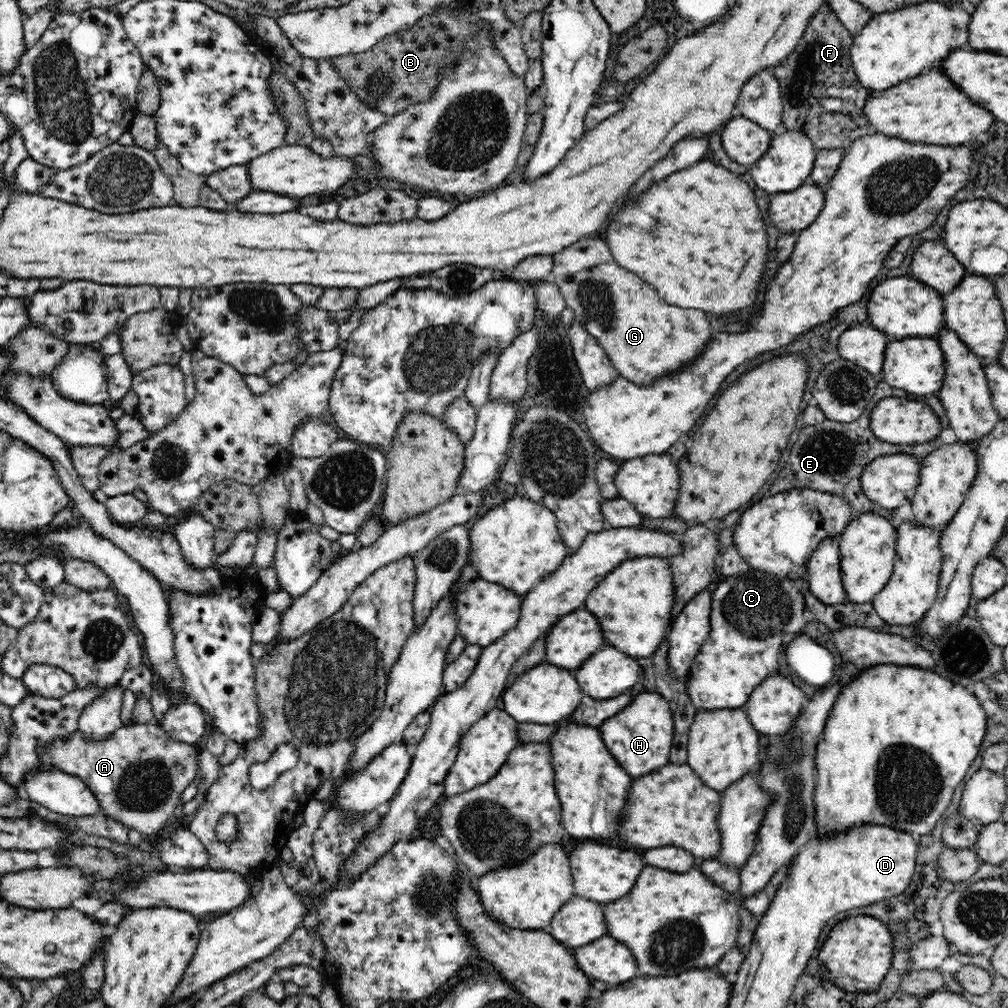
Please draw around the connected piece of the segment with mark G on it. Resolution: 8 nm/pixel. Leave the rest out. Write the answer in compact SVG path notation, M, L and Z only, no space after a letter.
M582 237L552 259L553 282L574 311L575 320L606 350L619 376L634 384L652 384L656 376L676 372L680 364L696 360L704 344L712 340L712 326L704 312L670 306L650 286L642 292L644 282L616 263L602 238Z

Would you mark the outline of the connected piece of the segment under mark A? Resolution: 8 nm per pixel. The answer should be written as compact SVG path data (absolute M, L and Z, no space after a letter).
M158 724L123 725L107 739L88 742L76 729L65 741L38 749L43 764L79 776L95 793L108 818L146 836L162 830L181 802L184 788L196 780L198 763L193 745L174 740Z

